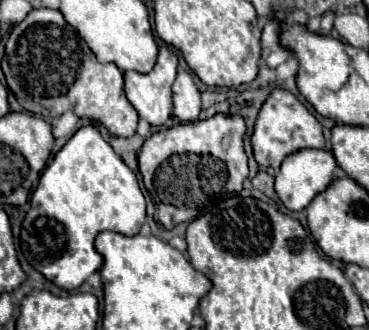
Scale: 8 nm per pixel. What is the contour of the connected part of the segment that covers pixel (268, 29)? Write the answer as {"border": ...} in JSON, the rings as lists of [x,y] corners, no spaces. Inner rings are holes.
{"border":[[[278,20],[266,22],[266,26],[262,28],[262,38],[260,38],[262,40],[262,60],[266,62],[268,68],[276,68],[290,58],[290,52],[278,42],[278,34],[280,34]]]}

